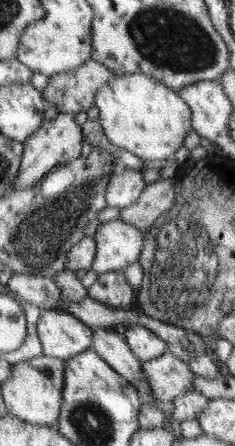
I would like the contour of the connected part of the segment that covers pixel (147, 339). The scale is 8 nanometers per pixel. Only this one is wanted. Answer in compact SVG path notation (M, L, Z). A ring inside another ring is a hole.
M131 325L124 331L124 335L131 352L141 363L161 357L168 352L167 344L148 327Z

